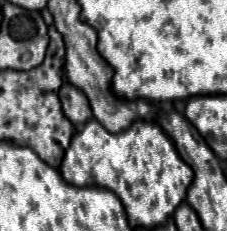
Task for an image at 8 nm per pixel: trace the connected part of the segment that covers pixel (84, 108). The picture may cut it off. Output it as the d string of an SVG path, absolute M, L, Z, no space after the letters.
M63 84L59 96L61 96L63 112L65 112L65 116L67 116L73 124L85 124L85 122L93 116L89 102L87 102L85 94L83 94L79 88L75 88L75 86L71 86L71 84Z

